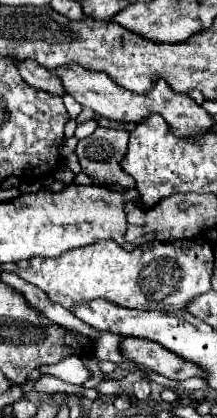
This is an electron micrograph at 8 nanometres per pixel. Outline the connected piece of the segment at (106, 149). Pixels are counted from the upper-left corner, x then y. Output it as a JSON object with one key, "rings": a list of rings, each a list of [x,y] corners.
{"rings":[[[96,128],[94,134],[80,140],[76,156],[82,172],[90,178],[102,178],[102,182],[118,184],[122,188],[134,188],[134,180],[120,168],[120,160],[126,154],[128,132]]]}

